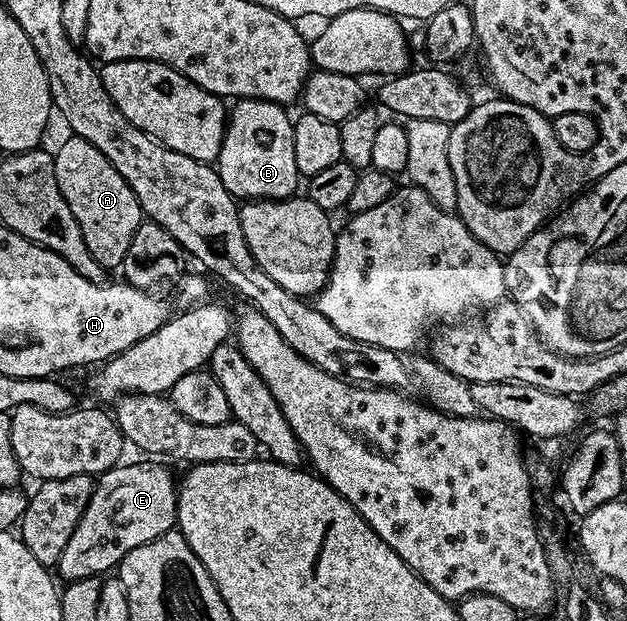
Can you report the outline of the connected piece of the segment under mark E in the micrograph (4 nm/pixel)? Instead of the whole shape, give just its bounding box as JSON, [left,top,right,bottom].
[55,462,178,581]

